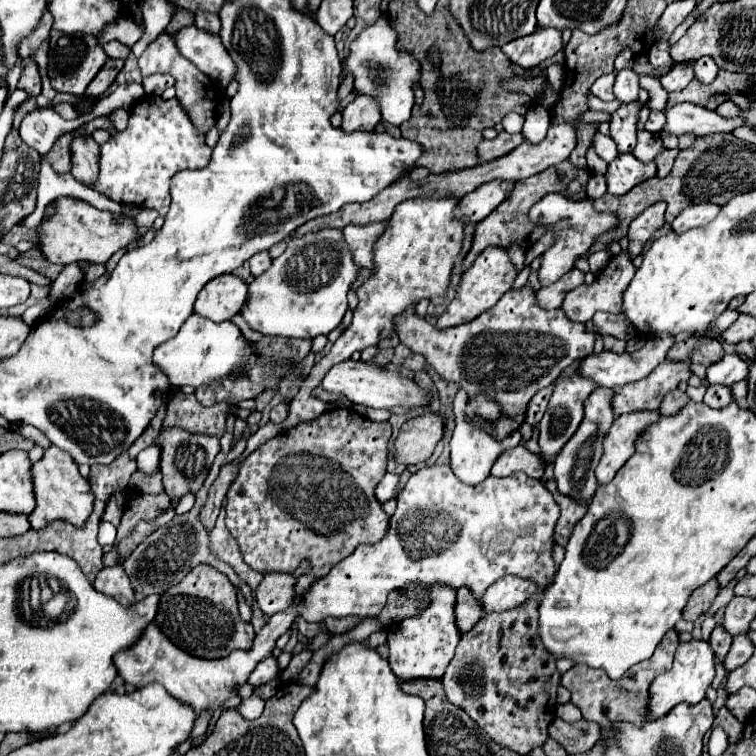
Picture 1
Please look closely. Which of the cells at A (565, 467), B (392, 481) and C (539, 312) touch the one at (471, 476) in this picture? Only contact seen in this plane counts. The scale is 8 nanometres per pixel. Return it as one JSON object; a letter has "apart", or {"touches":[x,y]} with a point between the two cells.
{"A":"apart","B":"apart","C":{"touches":[489,433]}}

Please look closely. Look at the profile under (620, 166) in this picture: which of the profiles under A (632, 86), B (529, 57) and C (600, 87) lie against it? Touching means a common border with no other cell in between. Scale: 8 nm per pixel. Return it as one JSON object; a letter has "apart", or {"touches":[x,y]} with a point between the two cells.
{"A":"apart","B":"apart","C":"apart"}

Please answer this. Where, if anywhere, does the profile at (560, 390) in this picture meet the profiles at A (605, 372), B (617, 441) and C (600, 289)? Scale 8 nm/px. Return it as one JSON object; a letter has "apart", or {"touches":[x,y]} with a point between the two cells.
{"A":{"touches":[588,378]},"B":"apart","C":"apart"}

